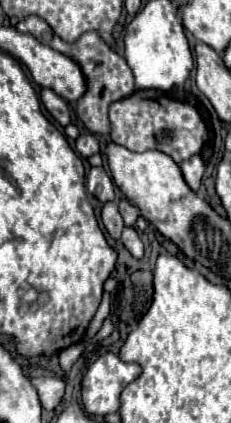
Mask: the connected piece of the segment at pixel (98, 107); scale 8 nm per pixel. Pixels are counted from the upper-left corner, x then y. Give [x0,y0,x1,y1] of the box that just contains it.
[17,16,135,134]

